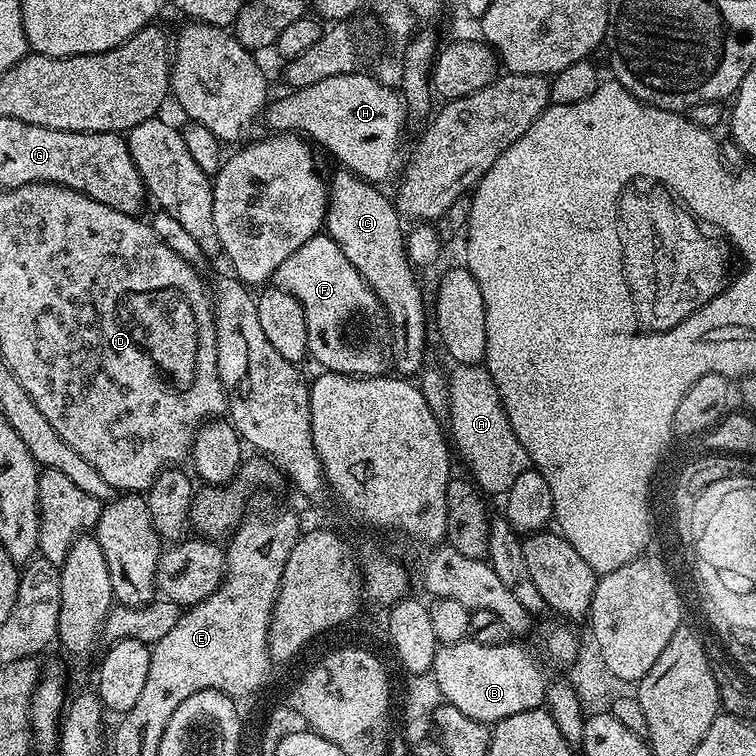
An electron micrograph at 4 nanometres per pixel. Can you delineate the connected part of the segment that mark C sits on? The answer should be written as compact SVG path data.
M336 171L340 172L333 174L328 194L327 235L380 299L390 329L391 367L405 377L415 377L426 364L424 351L428 348L430 328L424 323L427 320L429 323L430 316L424 313L424 292L416 281L417 269L408 258L406 232L400 229L402 217L395 203L389 197L387 200L377 185L369 184L353 172Z

